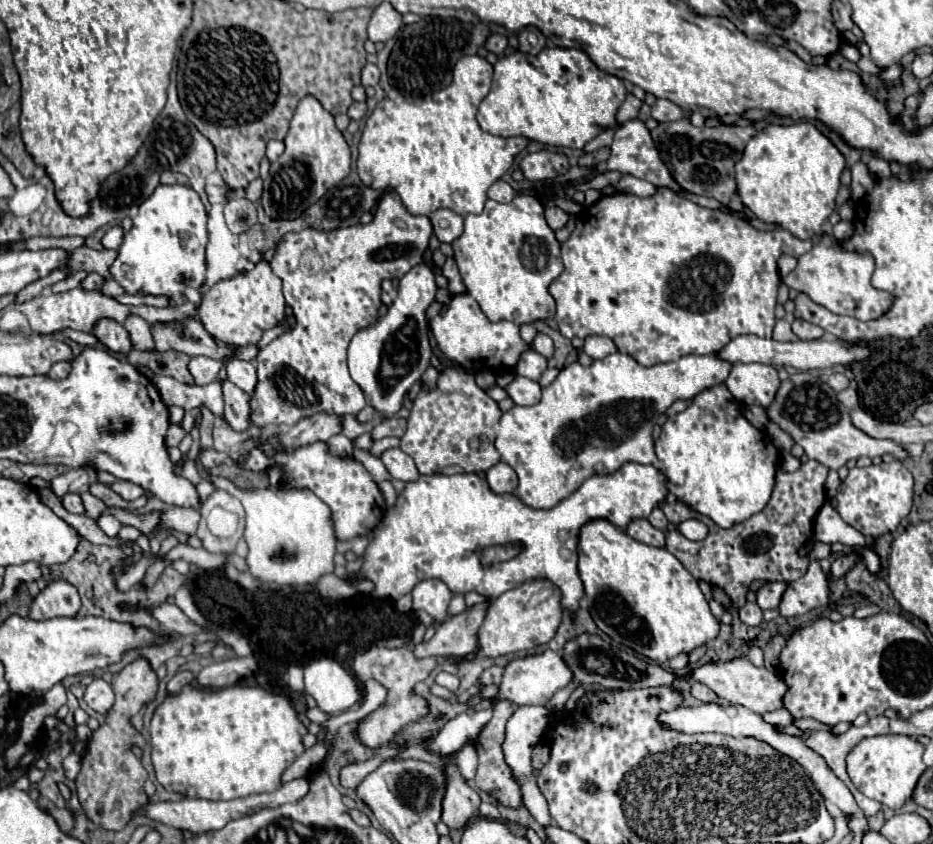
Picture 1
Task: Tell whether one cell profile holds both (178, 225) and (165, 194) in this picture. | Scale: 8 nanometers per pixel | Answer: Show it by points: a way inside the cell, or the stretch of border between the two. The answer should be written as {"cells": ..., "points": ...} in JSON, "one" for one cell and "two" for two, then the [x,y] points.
{"cells":"one","points":[[168,210]]}

